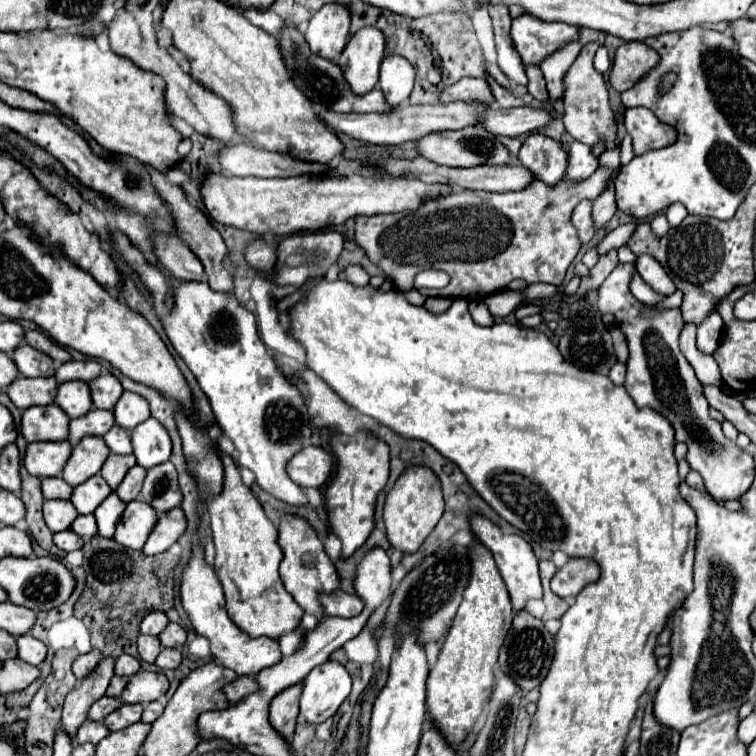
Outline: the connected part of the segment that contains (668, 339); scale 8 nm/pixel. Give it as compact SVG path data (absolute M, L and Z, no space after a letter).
M619 264L599 288L601 314L615 314L621 332L629 344L629 362L625 390L639 408L653 408L663 414L675 430L675 440L687 444L687 462L697 470L705 482L707 492L719 500L739 500L755 478L753 456L741 450L735 442L725 438L721 422L707 412L707 398L695 370L679 350L679 334L685 326L681 312L675 310L647 310L631 292L629 280L635 274L635 264Z

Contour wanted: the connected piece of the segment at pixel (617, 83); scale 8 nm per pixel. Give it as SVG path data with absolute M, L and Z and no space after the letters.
M623 42L615 50L609 82L617 92L629 90L643 74L645 70L651 70L659 56L655 54L653 48L649 48L645 42Z

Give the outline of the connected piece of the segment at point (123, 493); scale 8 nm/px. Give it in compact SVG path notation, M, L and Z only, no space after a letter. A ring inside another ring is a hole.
M135 464L127 472L127 478L121 482L119 490L115 490L119 494L119 498L123 498L123 502L131 502L131 500L139 498L141 486L143 486L143 480L145 480L145 474L147 474L147 470L143 466L139 466L139 464Z

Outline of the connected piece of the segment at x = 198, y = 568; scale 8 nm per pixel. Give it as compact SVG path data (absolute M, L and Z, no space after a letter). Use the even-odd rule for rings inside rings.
M195 534L193 538L193 558L181 576L181 600L183 600L183 608L189 614L189 620L195 632L209 638L211 654L221 666L237 672L239 676L257 676L263 668L269 668L281 662L283 656L281 656L277 640L267 638L267 636L251 638L227 616L221 582L205 562L203 548L199 546L199 534Z

